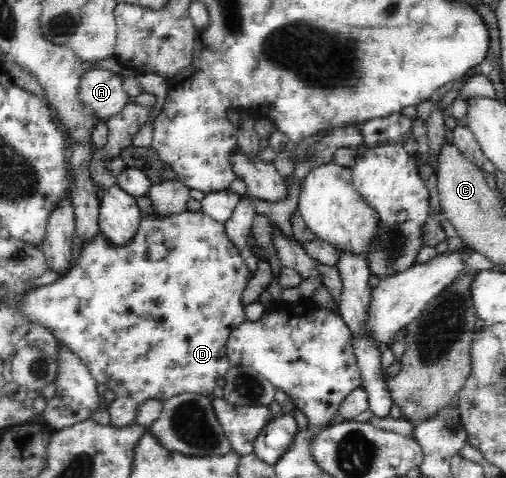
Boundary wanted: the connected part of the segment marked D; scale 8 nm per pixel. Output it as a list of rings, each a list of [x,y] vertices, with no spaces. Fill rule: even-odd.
[[[184,211],[181,213],[171,214],[167,217],[154,217],[150,215],[141,218],[139,229],[135,232],[132,239],[125,245],[117,246],[107,241],[102,234],[93,237],[81,248],[81,256],[77,266],[66,272],[61,278],[54,282],[42,285],[32,292],[27,293],[25,297],[20,297],[16,301],[21,313],[32,323],[38,323],[51,330],[51,333],[60,343],[64,343],[70,351],[74,353],[88,367],[88,371],[97,383],[104,383],[109,390],[118,390],[116,386],[124,384],[124,396],[120,392],[120,396],[116,399],[128,402],[130,396],[130,412],[109,412],[111,423],[116,428],[124,428],[129,424],[134,424],[138,407],[147,400],[160,400],[164,402],[173,396],[179,394],[192,393],[195,395],[204,395],[212,393],[216,388],[216,379],[222,378],[231,367],[229,358],[227,357],[226,343],[230,333],[238,328],[244,320],[244,306],[240,302],[240,296],[244,292],[246,286],[246,278],[248,278],[248,270],[246,270],[245,261],[240,258],[240,253],[232,241],[226,237],[224,224],[221,221],[215,221],[200,211]],[[166,243],[167,256],[153,262],[148,258],[148,249],[152,244]]]

